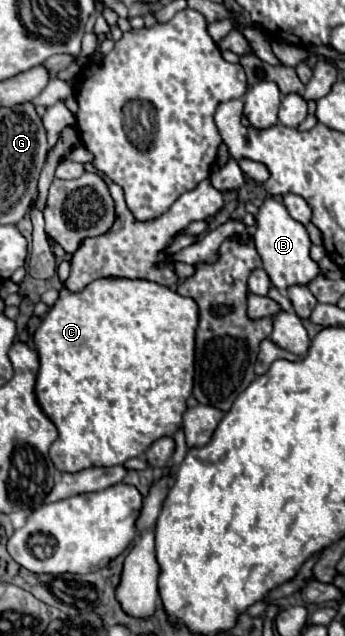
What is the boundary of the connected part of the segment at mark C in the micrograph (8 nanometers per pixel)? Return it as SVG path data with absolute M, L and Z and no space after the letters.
M103 277L91 281L83 291L71 293L62 286L59 291L57 303L49 309L39 329L33 333L33 343L39 353L39 373L37 373L37 385L35 395L45 411L45 415L55 423L59 437L51 445L51 461L59 471L75 473L89 467L115 467L123 465L131 457L143 455L151 443L155 443L161 437L171 437L183 427L183 413L187 411L187 399L193 389L193 373L195 373L195 329L199 323L199 307L191 297L183 297L177 291L171 291L165 285L143 281L143 279L125 279L125 277Z

